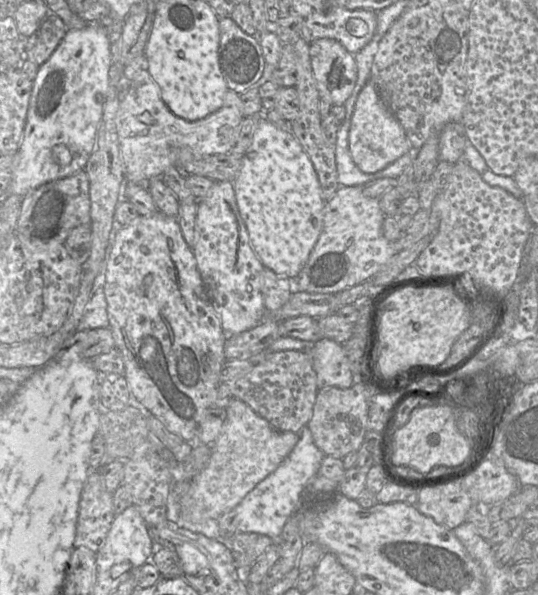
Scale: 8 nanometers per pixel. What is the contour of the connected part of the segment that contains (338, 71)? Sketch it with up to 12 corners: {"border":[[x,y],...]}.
{"border":[[329,38],[309,54],[319,94],[345,104],[357,80],[354,54]]}

